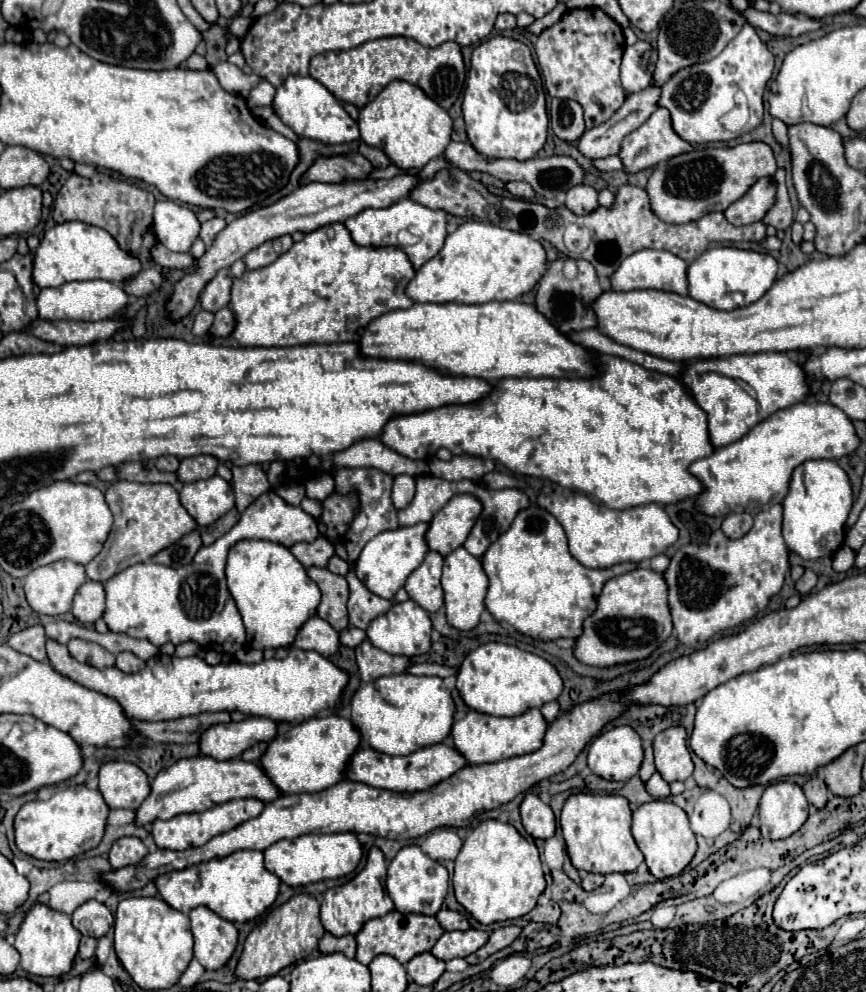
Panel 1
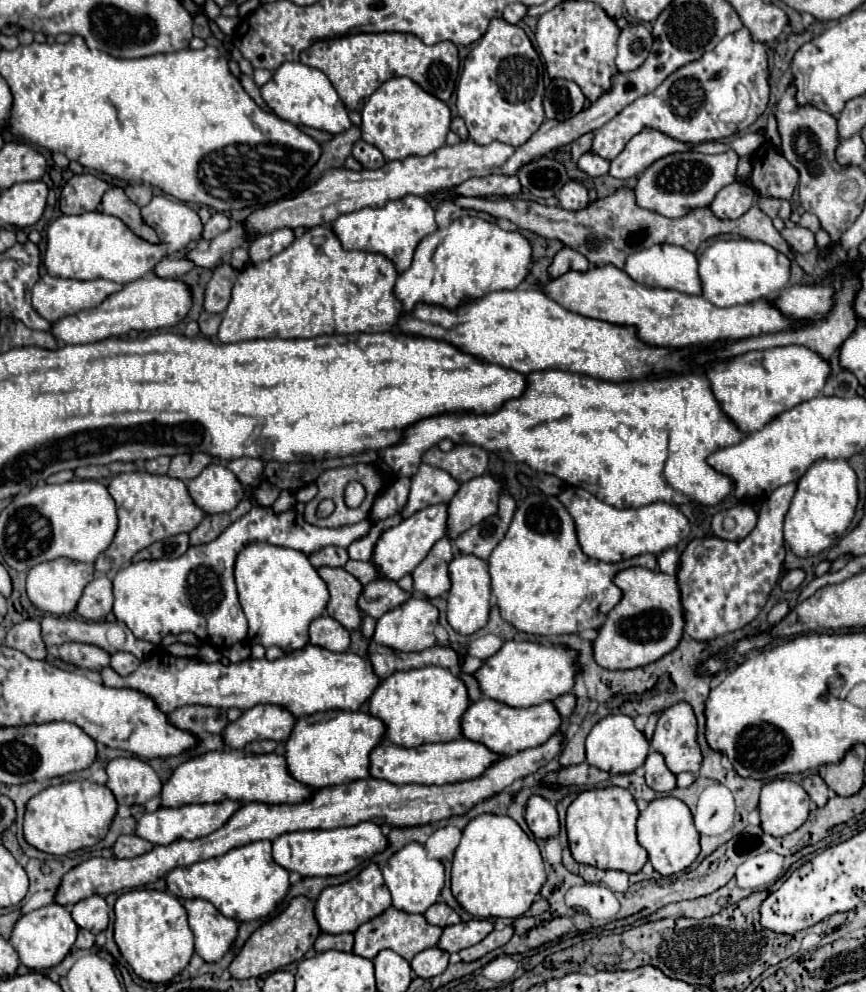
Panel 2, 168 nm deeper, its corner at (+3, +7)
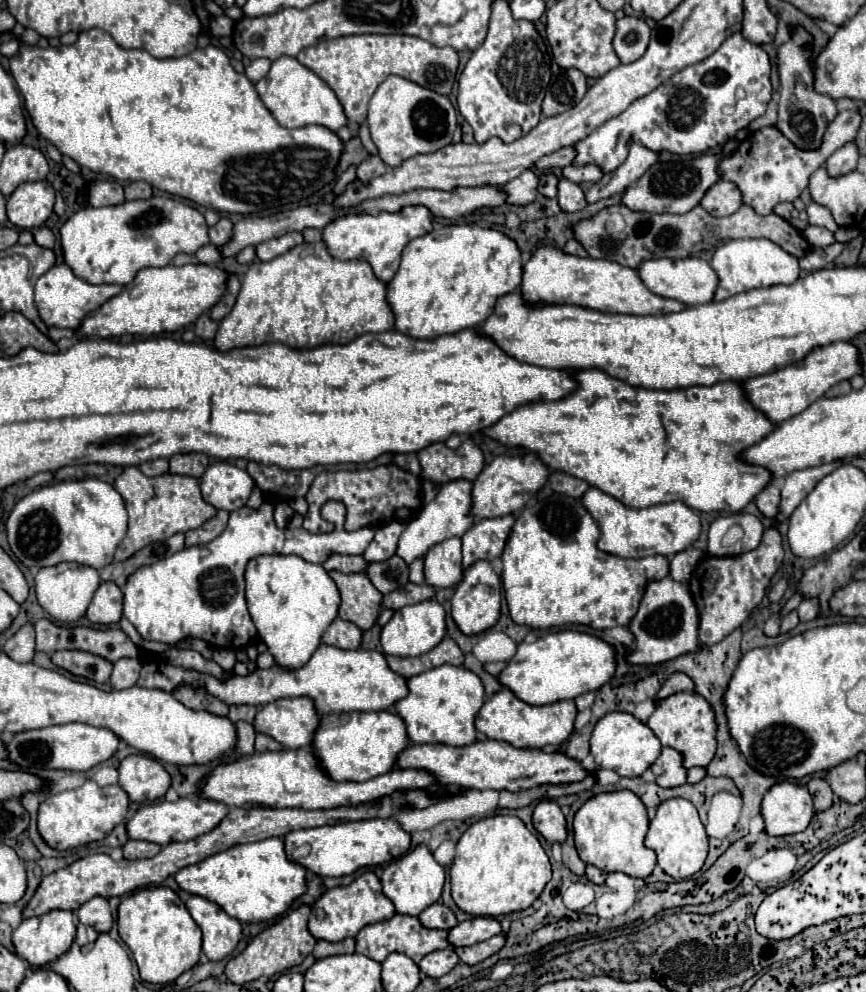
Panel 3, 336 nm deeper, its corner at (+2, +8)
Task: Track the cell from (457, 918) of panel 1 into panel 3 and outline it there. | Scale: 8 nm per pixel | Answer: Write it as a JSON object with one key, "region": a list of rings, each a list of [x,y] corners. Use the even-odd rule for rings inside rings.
{"region":[[[436,902],[436,904],[428,906],[426,910],[422,910],[420,916],[418,916],[418,920],[420,920],[420,924],[422,924],[424,928],[430,928],[430,930],[432,930],[432,928],[450,930],[450,928],[454,928],[454,926],[458,924],[454,912],[452,912],[448,906],[440,904],[440,902]]]}

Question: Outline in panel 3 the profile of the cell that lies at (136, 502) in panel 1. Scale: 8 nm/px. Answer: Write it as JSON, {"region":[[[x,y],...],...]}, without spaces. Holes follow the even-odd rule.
{"region":[[[126,468],[114,482],[116,490],[126,502],[126,510],[130,516],[128,534],[120,542],[114,560],[126,560],[146,544],[166,540],[178,532],[188,532],[200,528],[206,520],[210,520],[218,510],[208,504],[200,494],[200,480],[190,476],[176,476],[176,474],[162,474],[156,478],[144,476],[138,468]]]}

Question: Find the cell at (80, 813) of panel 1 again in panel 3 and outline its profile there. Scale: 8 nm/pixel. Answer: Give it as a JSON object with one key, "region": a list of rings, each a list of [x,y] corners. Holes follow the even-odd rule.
{"region":[[[88,780],[76,790],[48,794],[38,810],[38,830],[52,848],[70,850],[94,840],[104,840],[114,830],[114,826],[124,822],[128,806],[130,798],[120,786],[100,788],[96,782]]]}

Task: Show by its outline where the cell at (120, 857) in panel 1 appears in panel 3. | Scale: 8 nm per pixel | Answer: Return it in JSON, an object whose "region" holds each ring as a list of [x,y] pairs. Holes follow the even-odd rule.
{"region":[[[128,840],[126,846],[124,846],[122,850],[124,850],[124,858],[128,858],[128,860],[138,860],[138,858],[150,858],[150,856],[156,856],[162,848],[160,848],[158,844],[152,844],[152,842]]]}

